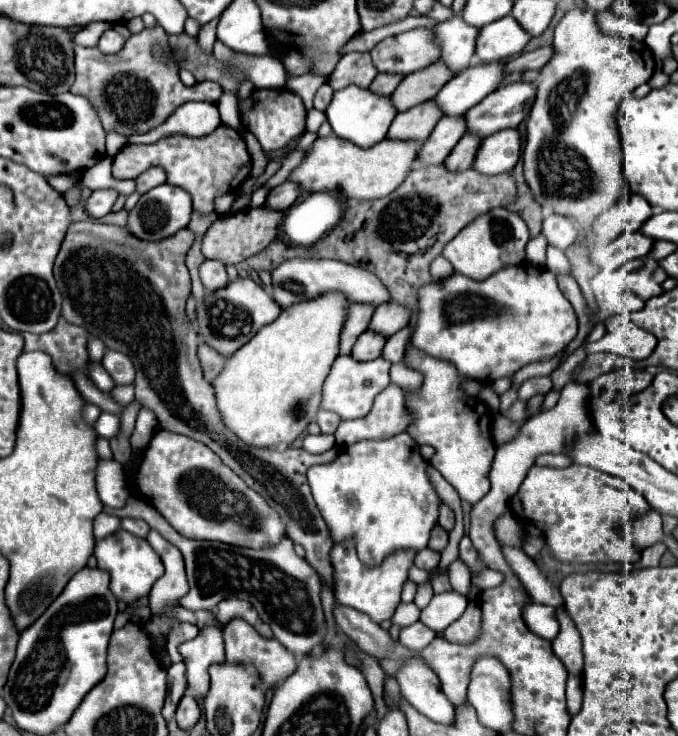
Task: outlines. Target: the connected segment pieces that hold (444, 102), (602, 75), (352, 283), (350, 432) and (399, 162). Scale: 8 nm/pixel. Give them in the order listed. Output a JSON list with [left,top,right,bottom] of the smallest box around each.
[[432,63,504,115],[524,7,654,233],[272,259,392,309],[336,383,412,445],[288,135,420,199]]

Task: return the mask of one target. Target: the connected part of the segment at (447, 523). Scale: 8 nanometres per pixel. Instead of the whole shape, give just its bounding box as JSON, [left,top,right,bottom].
[438,503,454,531]

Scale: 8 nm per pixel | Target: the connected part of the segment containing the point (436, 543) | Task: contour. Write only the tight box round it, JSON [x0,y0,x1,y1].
[428,523,448,551]

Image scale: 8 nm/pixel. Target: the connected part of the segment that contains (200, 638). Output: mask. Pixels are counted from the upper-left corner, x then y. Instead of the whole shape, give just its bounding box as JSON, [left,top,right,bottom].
[178,625,224,703]

